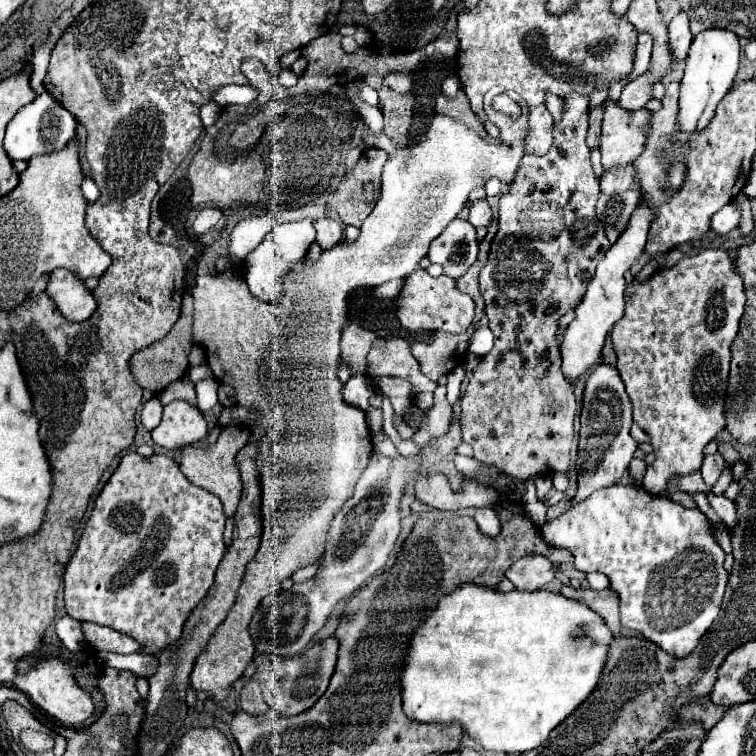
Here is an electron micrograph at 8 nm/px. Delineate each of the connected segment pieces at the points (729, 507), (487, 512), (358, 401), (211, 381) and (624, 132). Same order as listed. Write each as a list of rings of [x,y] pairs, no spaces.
[[[707,494],[713,510],[723,518],[723,522],[733,530],[735,522],[737,522],[737,514],[735,514],[735,502],[723,496],[715,496],[715,494]]]
[[[479,508],[477,514],[475,514],[475,522],[477,522],[479,528],[483,530],[483,534],[487,534],[487,536],[491,536],[491,538],[497,538],[497,536],[499,536],[501,522],[499,522],[495,510],[491,510],[491,508]]]
[[[357,372],[355,376],[351,376],[343,388],[343,400],[351,406],[357,406],[361,410],[367,410],[369,408],[369,396],[375,392],[375,386],[371,386],[371,382],[367,382],[367,374],[363,372]]]
[[[205,378],[205,380],[199,380],[195,384],[195,390],[197,390],[197,408],[201,412],[209,412],[209,410],[213,410],[213,406],[219,404],[217,388],[219,388],[219,382],[215,378]]]
[[[603,100],[603,132],[601,132],[601,160],[603,168],[627,164],[635,160],[647,140],[647,128],[651,122],[651,112],[637,110],[629,112],[619,106],[619,102]]]

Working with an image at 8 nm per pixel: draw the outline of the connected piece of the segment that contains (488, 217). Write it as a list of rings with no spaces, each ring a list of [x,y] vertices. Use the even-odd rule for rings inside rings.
[[[477,200],[477,202],[473,202],[473,206],[471,206],[471,212],[469,212],[469,222],[471,222],[471,226],[475,226],[475,228],[487,228],[489,224],[491,224],[491,220],[493,220],[493,212],[491,212],[491,208],[489,208],[489,204],[485,202],[485,200]]]

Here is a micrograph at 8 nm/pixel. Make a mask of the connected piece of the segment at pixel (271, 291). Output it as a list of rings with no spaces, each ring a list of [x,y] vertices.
[[[305,218],[301,222],[289,222],[289,224],[277,224],[265,238],[263,242],[247,256],[245,268],[243,268],[243,278],[251,290],[251,294],[267,304],[279,302],[279,298],[285,292],[285,276],[289,270],[293,270],[299,260],[305,258],[309,246],[315,242],[315,228],[313,220]]]

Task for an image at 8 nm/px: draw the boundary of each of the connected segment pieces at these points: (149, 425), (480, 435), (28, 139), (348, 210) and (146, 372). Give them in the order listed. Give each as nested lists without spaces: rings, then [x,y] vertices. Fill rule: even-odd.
[[[153,396],[149,402],[145,402],[141,410],[141,424],[147,430],[153,430],[161,422],[161,412],[163,412],[163,404],[159,402],[159,396]]]
[[[571,92],[567,96],[563,118],[553,128],[551,150],[539,158],[531,154],[521,158],[515,180],[499,200],[499,230],[491,242],[489,262],[479,274],[485,312],[489,318],[489,328],[495,334],[495,344],[491,352],[481,356],[465,394],[461,396],[459,425],[462,439],[473,446],[475,460],[495,466],[503,474],[513,474],[515,478],[525,480],[535,474],[567,472],[569,468],[577,402],[573,386],[567,384],[567,378],[563,378],[561,372],[557,344],[559,318],[581,302],[587,282],[611,246],[603,224],[595,216],[599,178],[593,174],[589,146],[585,144],[587,114],[589,98]]]
[[[43,92],[39,94],[33,102],[29,102],[27,106],[23,106],[7,124],[7,134],[5,134],[5,152],[9,154],[11,160],[29,160],[31,156],[37,154],[47,154],[53,150],[61,150],[75,134],[75,118],[73,114],[59,106],[59,102],[55,102],[55,98],[51,98],[51,94]]]
[[[367,148],[349,178],[343,178],[329,194],[329,206],[339,214],[343,224],[361,226],[373,210],[381,190],[381,170],[387,154],[379,148]]]
[[[185,294],[183,296],[181,318],[173,324],[171,332],[163,340],[151,344],[149,348],[139,350],[133,356],[133,360],[131,360],[131,372],[133,372],[135,380],[141,384],[141,388],[149,390],[151,394],[157,394],[163,388],[167,388],[171,382],[179,380],[187,372],[187,368],[189,368],[187,356],[189,356],[191,348],[193,348],[193,330],[191,330],[191,324],[193,324],[193,298],[189,294]],[[161,376],[163,376],[163,384],[161,384]]]

